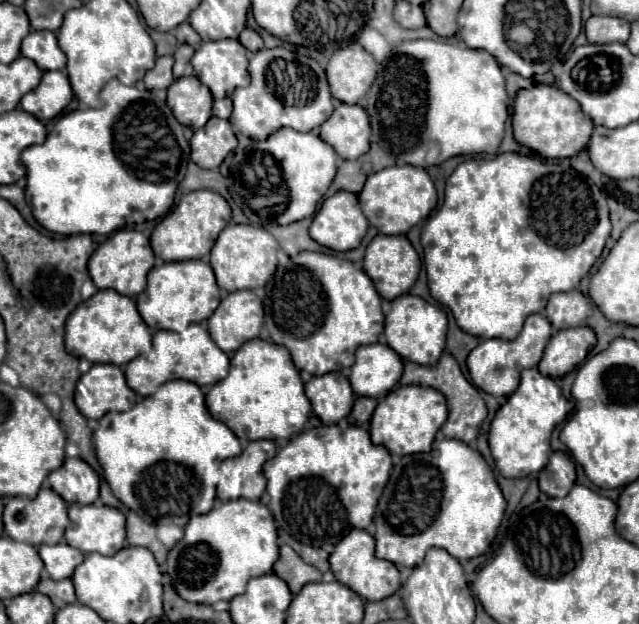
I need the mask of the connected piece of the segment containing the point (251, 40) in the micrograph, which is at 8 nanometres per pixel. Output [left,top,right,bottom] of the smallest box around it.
[238,28,264,52]

